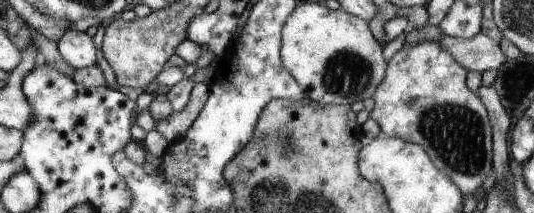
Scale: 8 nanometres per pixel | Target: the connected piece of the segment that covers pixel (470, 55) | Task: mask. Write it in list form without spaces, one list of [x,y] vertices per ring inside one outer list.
[[[478,33],[470,39],[447,35],[438,42],[446,53],[450,53],[468,71],[484,73],[486,70],[497,70],[507,61],[506,55],[500,50],[500,43],[484,33]]]

